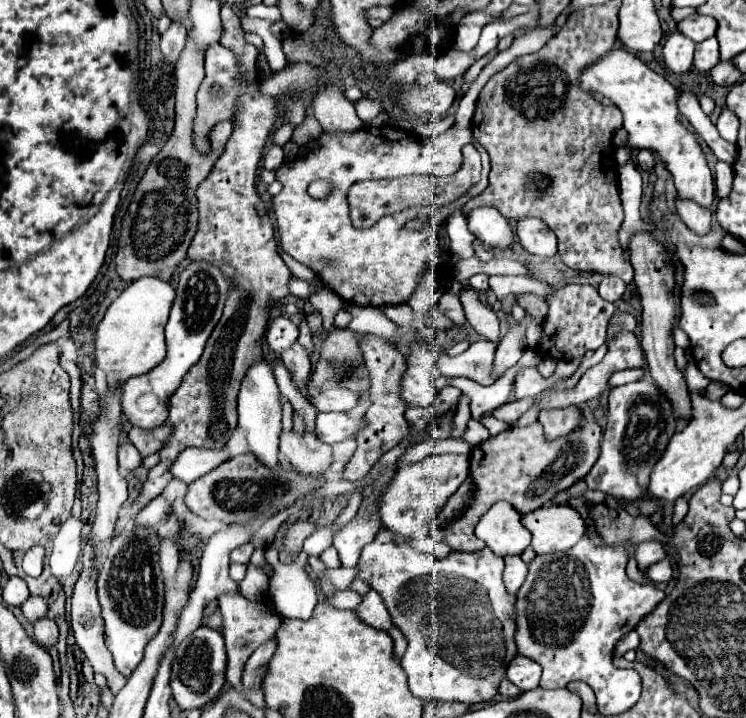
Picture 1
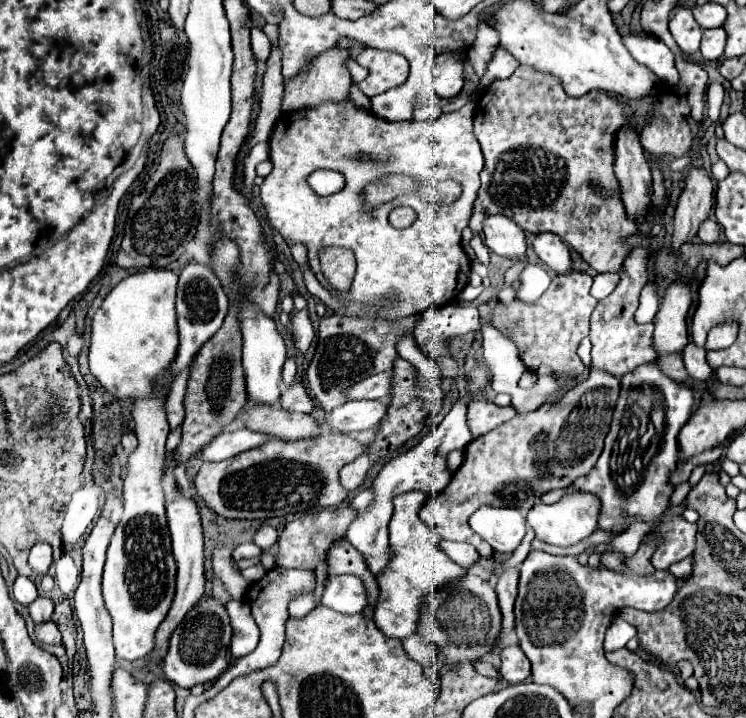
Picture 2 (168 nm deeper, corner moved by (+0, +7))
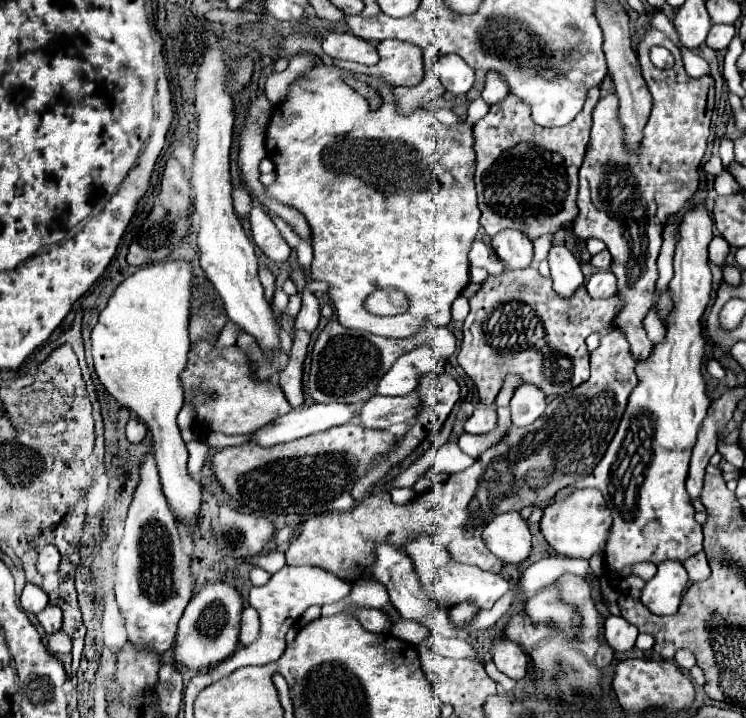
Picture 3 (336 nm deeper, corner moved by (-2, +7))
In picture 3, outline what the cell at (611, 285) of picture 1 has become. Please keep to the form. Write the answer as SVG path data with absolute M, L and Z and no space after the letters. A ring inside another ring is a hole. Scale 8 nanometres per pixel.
M611 270L595 272L589 278L589 282L585 284L585 288L591 298L609 298L609 296L617 294L617 278Z

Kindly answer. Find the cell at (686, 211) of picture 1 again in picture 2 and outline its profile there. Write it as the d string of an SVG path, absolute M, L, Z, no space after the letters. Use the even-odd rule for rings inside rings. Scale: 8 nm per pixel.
M707 218L701 226L699 226L699 232L697 236L701 238L701 242L717 242L719 240L719 224L711 218Z

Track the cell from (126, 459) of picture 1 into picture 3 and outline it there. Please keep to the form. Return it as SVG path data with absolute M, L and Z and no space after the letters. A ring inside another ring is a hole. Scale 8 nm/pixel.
M131 418L131 420L127 422L127 438L129 438L131 442L141 442L145 436L147 436L147 426L145 426L143 422Z

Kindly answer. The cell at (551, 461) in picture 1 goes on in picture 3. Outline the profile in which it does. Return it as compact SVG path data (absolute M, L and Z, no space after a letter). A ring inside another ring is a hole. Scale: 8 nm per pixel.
M613 328L613 330L605 332L601 336L601 346L591 352L591 378L587 382L583 382L581 386L573 388L571 392L567 392L565 396L555 396L547 404L545 412L533 424L523 426L523 428L513 426L509 430L507 438L503 442L495 444L493 448L489 448L487 452L483 452L473 466L469 466L461 472L449 474L449 478L445 482L439 482L431 490L417 494L409 504L403 504L403 506L393 504L389 492L379 490L379 492L363 498L355 506L355 510L309 518L301 526L299 536L289 544L289 550L285 552L287 564L289 566L317 566L317 568L323 568L323 570L335 574L337 578L345 580L349 584L355 584L355 580L363 580L367 576L369 568L373 566L377 544L391 544L397 550L405 552L405 542L411 536L429 534L429 536L437 538L437 542L451 554L451 558L455 562L473 564L487 572L499 574L503 568L503 562L497 560L497 556L493 556L481 540L481 532L483 532L485 524L489 524L489 520L493 520L493 516L497 516L501 512L511 512L511 510L519 512L525 506L533 506L537 502L549 500L557 490L571 486L579 478L585 478L585 476L589 476L589 472L593 472L593 468L599 464L601 456L605 454L609 442L613 440L613 436L617 432L617 426L625 412L631 390L639 384L639 378L635 374L637 364L639 364L639 360L633 358L629 342L625 340L625 334L621 332L621 328Z

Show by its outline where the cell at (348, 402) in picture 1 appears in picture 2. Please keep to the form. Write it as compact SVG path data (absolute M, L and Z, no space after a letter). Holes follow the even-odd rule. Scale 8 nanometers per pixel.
M387 372L383 374L375 374L375 376L369 376L367 380L361 380L353 386L349 386L345 390L345 396L347 396L347 402L359 402L359 400L381 400L385 402L385 412L387 410L387 404L389 400L386 399L388 395L391 396L391 376Z

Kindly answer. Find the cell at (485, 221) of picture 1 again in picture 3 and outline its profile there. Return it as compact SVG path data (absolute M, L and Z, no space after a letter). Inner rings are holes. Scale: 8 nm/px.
M505 230L499 232L499 236L493 236L491 246L495 254L501 258L505 268L529 268L533 262L533 242L517 230Z

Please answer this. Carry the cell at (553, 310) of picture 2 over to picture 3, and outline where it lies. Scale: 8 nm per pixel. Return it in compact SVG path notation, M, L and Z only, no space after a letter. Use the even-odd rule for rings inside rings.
M527 268L527 270L503 270L499 276L487 276L487 278L481 282L481 288L469 298L469 304L471 304L471 312L469 312L469 316L465 318L465 324L463 324L463 342L461 342L461 350L459 350L459 354L457 354L457 362L459 362L459 366L467 372L467 376L475 382L477 392L479 392L479 400L481 400L485 406L493 406L493 404L495 404L495 398L497 398L497 394L499 394L499 390L501 390L501 386L503 386L503 382L505 382L505 378L507 378L509 374L517 374L517 376L521 378L519 386L521 386L521 384L533 384L533 386L537 386L537 388L545 394L547 400L551 400L551 398L555 398L555 396L559 396L559 394L571 392L573 388L577 388L579 384L583 384L583 382L589 378L589 350L587 350L585 338L587 338L589 334L593 334L593 332L601 332L601 330L613 328L613 320L615 320L617 310L619 310L615 298L593 300L593 298L585 292L585 286L581 286L581 288L575 292L575 296L571 296L571 298L561 298L561 296L557 296L557 294L553 292L553 288L551 288L551 278L541 276L535 268Z

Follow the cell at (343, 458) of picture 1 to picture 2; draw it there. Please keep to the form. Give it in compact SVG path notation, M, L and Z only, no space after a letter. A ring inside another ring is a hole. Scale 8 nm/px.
M379 424L377 426L373 426L373 428L369 428L369 430L359 430L359 432L349 432L349 435L353 440L357 440L362 444L369 444L369 442L373 441L377 430L379 429Z

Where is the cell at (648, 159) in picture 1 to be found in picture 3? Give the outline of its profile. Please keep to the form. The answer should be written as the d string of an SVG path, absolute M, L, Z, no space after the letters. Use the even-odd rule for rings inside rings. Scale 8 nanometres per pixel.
M718 148L715 149L715 153L712 154L711 159L702 167L706 174L712 175L714 177L724 170L722 161L718 155Z

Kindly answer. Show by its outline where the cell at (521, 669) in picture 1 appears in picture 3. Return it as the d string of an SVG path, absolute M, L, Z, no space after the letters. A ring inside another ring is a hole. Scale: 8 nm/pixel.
M493 640L491 656L493 656L495 666L503 674L507 674L509 678L521 680L521 678L527 676L527 662L529 660L517 644L513 644L509 640Z

